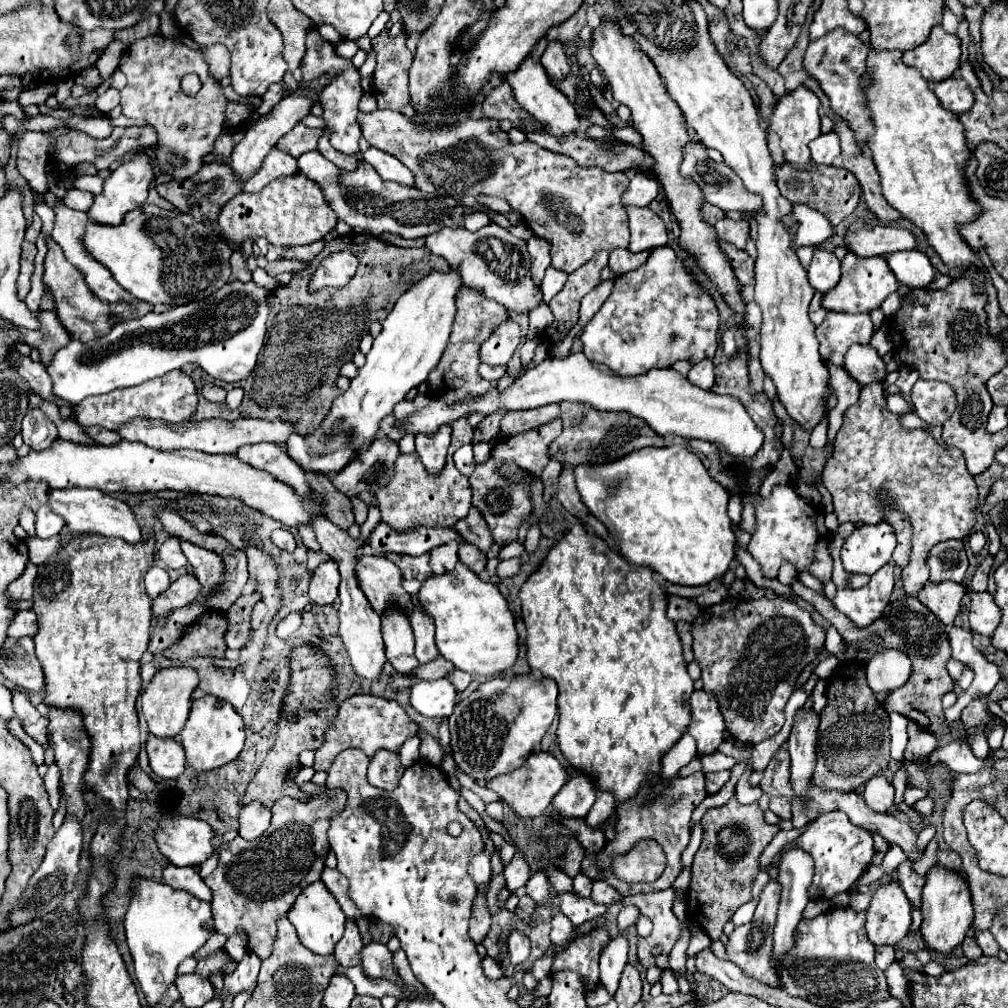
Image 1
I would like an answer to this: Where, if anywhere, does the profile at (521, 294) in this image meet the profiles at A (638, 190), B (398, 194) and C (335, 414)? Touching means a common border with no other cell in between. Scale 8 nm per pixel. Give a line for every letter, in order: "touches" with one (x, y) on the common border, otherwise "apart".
A: apart
B: touches (442, 227)
C: touches (458, 274)

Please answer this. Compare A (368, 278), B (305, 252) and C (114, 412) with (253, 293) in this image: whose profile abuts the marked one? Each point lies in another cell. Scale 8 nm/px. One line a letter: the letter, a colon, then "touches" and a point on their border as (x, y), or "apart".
A: touches (265, 332)
B: apart
C: touches (126, 386)

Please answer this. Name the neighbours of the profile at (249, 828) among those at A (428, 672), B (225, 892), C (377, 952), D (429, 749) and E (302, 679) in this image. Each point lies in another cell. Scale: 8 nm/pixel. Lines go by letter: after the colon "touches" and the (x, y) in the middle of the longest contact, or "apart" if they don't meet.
A: apart
B: touches (260, 835)
C: apart
D: apart
E: touches (258, 802)

